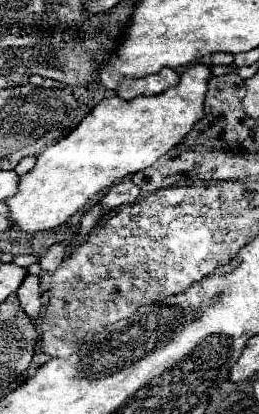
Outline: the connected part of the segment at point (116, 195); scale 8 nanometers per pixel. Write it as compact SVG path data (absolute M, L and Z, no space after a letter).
M123 180L121 184L113 186L113 188L99 200L99 204L103 204L103 208L107 208L107 210L113 210L113 208L117 208L117 206L121 206L121 204L131 204L131 202L135 202L139 194L141 194L139 186L135 186L131 180Z

